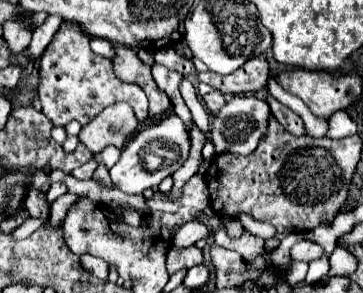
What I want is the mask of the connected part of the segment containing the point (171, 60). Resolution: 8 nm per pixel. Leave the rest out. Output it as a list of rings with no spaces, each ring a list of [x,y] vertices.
[[[173,48],[156,50],[154,52],[154,59],[156,62],[165,65],[171,70],[180,72],[184,77],[188,75],[188,70],[189,73],[196,73],[192,60],[181,57],[175,53]]]

